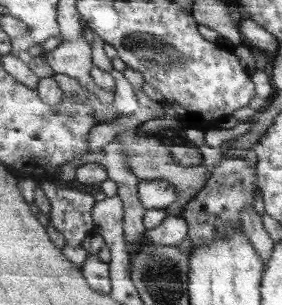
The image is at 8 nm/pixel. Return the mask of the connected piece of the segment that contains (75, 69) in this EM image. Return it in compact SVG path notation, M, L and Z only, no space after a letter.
M83 34L75 40L64 39L55 49L48 53L42 53L41 56L52 67L54 73L74 77L82 87L105 101L107 106L113 109L113 113L122 115L115 105L115 93L100 87L92 77L91 69L94 67L92 47Z

